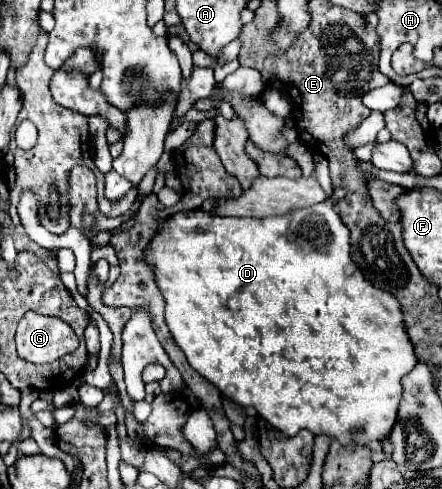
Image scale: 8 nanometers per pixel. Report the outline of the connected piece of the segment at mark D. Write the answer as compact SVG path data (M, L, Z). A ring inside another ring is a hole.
M330 198L316 206L290 210L288 214L278 214L272 218L220 218L202 210L176 212L160 226L146 250L146 256L156 274L156 284L166 300L166 324L172 332L172 338L184 350L188 362L232 402L244 408L252 406L272 428L286 436L296 436L298 430L306 428L314 436L326 434L328 438L338 440L342 446L368 446L372 440L382 442L390 436L398 418L398 406L402 402L402 378L412 372L418 356L406 334L400 302L396 296L374 288L352 262L350 230L334 212Z

